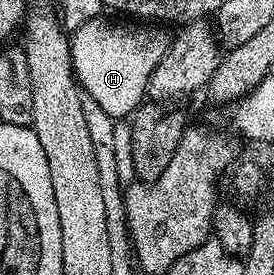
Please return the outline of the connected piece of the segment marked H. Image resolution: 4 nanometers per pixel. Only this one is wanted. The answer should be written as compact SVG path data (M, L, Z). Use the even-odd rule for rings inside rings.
M98 16L84 22L72 33L73 71L84 93L99 104L114 120L121 120L132 113L146 99L146 86L155 65L166 54L171 41L163 28L145 24L119 24Z

